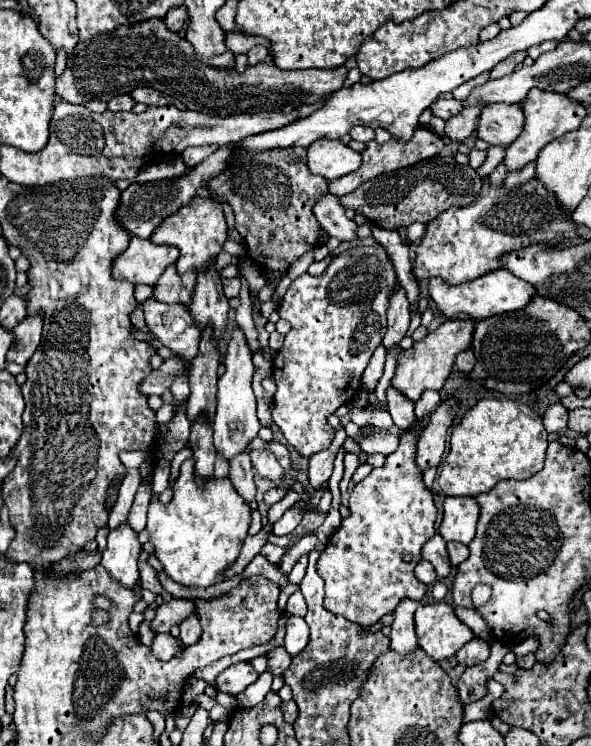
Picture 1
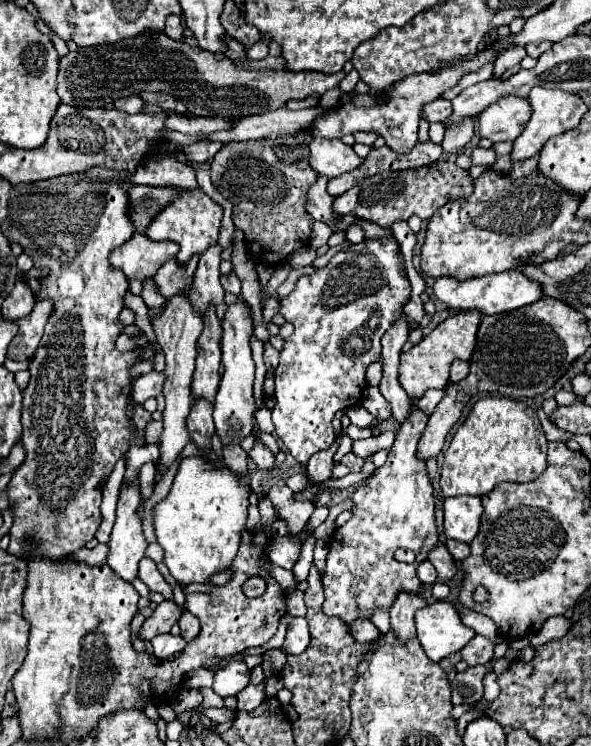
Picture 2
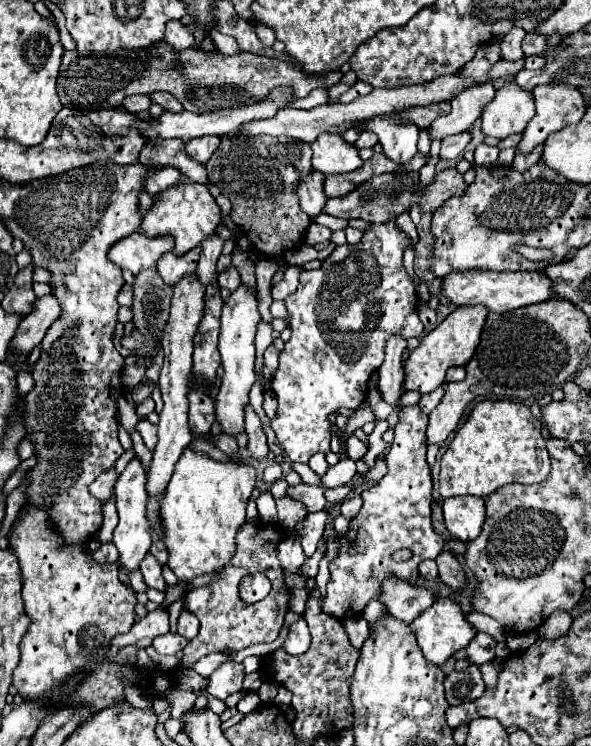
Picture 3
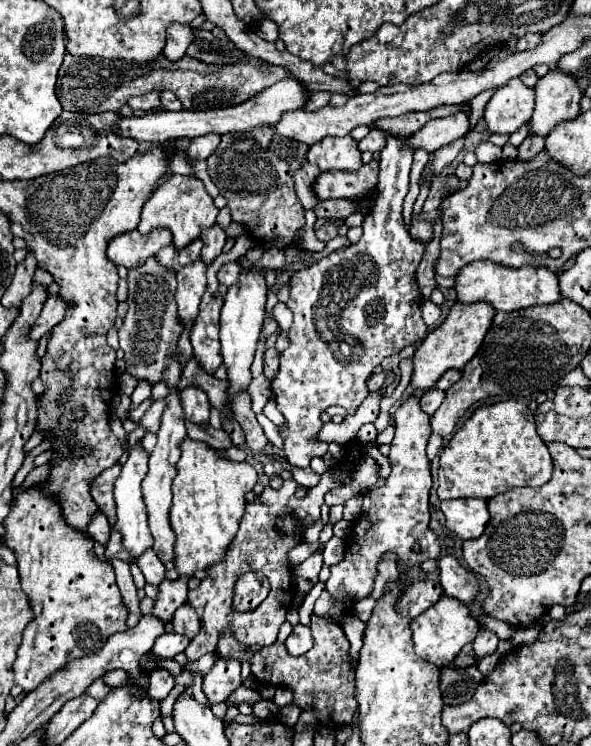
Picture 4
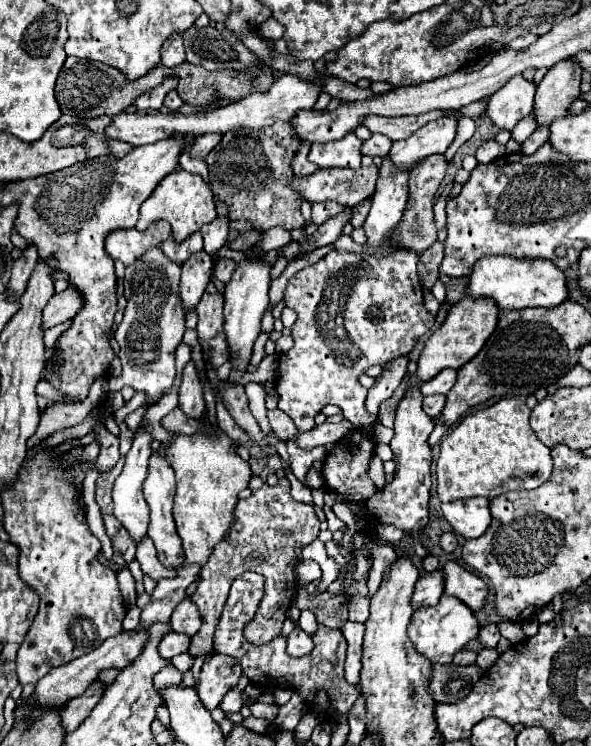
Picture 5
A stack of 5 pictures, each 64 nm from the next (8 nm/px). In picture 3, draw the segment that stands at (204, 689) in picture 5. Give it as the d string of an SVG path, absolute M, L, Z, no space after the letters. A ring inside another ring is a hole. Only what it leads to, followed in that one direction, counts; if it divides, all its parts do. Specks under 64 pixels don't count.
M224 662L220 668L216 668L210 674L210 684L208 684L208 692L220 700L226 700L230 694L240 692L242 690L242 682L244 682L244 666L238 662Z

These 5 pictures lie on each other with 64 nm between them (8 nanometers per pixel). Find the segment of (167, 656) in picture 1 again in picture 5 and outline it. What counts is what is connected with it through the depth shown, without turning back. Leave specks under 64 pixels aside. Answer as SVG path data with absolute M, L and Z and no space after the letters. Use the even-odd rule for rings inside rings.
M170 632L170 634L166 634L166 636L160 640L160 644L158 644L158 652L160 652L162 658L170 660L172 656L186 652L188 646L190 646L190 638L188 638L186 634Z

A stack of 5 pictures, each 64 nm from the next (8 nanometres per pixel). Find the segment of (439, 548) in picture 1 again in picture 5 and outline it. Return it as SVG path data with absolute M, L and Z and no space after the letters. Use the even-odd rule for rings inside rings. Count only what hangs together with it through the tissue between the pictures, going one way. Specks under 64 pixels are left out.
M454 560L444 562L442 572L444 572L444 594L462 600L472 610L480 610L484 606L488 586L482 578L468 572Z

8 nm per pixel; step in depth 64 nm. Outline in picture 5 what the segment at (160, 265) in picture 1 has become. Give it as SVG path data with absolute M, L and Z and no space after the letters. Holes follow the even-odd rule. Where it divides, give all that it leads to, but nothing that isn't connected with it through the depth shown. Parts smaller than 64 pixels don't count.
M162 220L152 224L148 232L138 232L136 228L116 230L106 238L106 252L112 260L120 260L122 264L130 266L140 256L144 256L144 252L148 252L154 246L160 246L170 236L170 228Z

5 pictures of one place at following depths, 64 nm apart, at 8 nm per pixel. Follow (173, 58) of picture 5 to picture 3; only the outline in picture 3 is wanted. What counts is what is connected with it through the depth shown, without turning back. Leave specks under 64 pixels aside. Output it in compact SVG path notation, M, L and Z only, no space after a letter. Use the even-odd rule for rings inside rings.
M170 20L166 24L166 42L172 44L172 48L190 48L194 46L194 36L182 26L180 20Z

